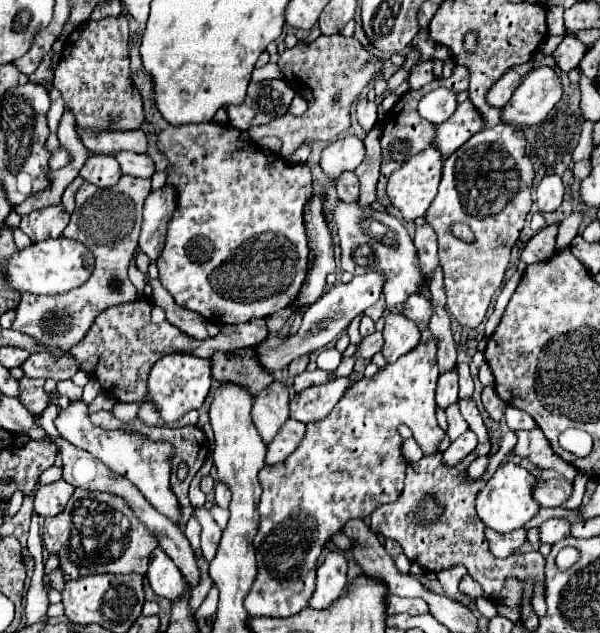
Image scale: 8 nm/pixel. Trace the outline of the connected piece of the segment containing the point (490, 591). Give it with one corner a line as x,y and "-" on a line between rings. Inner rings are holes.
459,399
457,403
459,403
461,415
467,421
469,429
479,439
479,445
475,447
475,451
469,453
457,467
451,467
451,469
437,463
437,455
435,457
423,457
417,463
409,463
407,465
407,477
405,477
405,489
403,489
399,501
389,503
389,505
381,505
371,515
371,529
381,533
387,539
395,539
403,547
409,561
421,565
425,571
439,573
439,571
445,571
447,567
461,563
463,567
467,567
469,575
481,585
483,597
493,601
493,603
499,603
501,589
503,589
503,585
509,577
515,577
521,585
527,583
527,581
529,583
545,583
545,557
539,551
533,551
533,553
519,553
519,555
511,555
511,557
505,557
505,559
497,559
489,551
489,541
483,533
485,525
479,521
479,517
475,513
475,497
479,493
479,487
485,485
485,481
483,479
471,479
467,475
467,469
469,469
469,465
475,457
489,455
491,441
489,441
485,423
479,415
475,401
473,399
-
425,493
433,493
445,503
445,513
441,515
441,521
433,523
431,527
419,527
409,517
411,509
415,507
415,503

